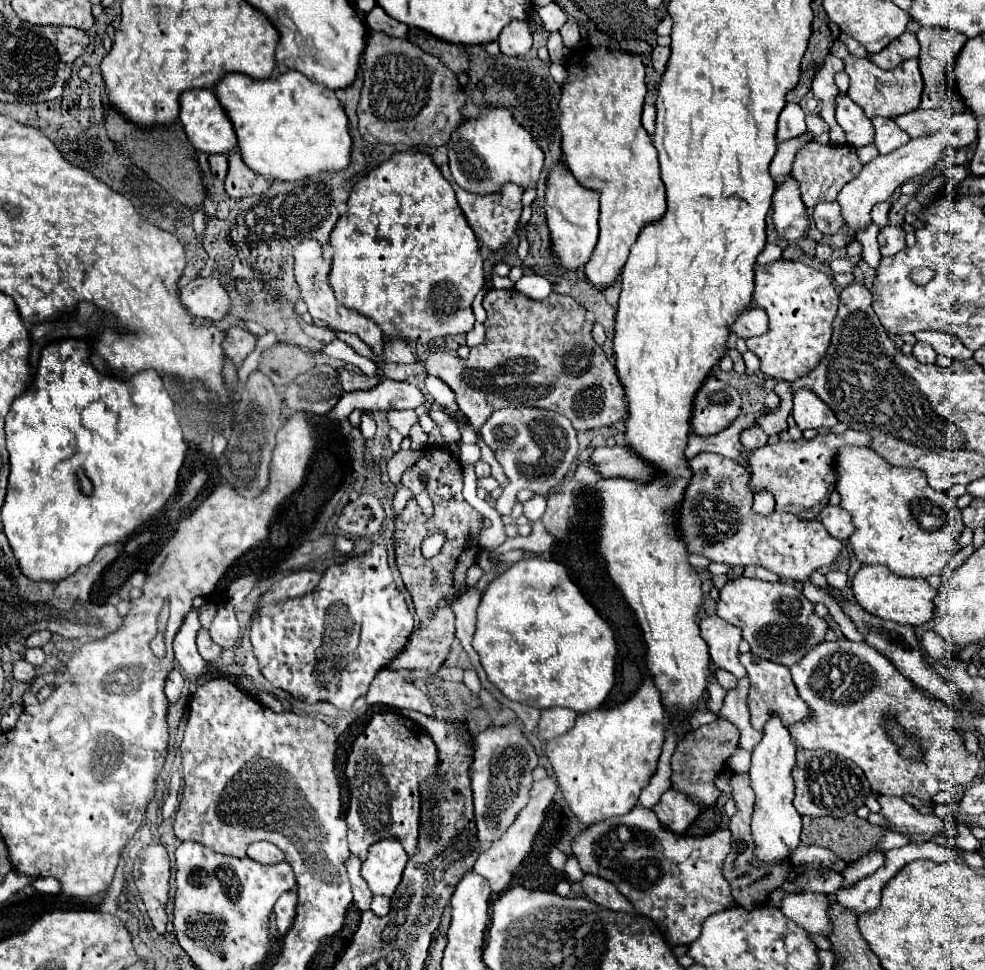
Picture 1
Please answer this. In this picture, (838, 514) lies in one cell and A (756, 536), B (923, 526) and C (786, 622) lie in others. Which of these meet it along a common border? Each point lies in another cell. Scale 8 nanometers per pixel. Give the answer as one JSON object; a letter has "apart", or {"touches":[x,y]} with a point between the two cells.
{"A":{"touches":[829,532]},"B":{"touches":[851,519]},"C":"apart"}

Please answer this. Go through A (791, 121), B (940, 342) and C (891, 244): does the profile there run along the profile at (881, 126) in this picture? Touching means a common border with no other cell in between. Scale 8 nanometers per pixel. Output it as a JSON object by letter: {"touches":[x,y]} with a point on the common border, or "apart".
{"A":"apart","B":"apart","C":"apart"}

